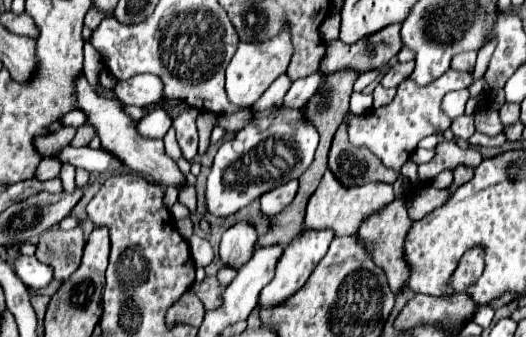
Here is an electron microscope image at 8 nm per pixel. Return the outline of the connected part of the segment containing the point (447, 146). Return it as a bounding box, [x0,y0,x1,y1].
[418,140,482,180]

